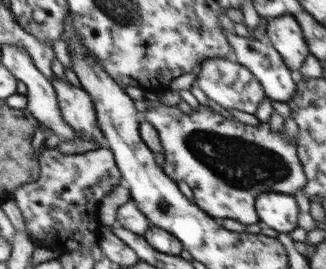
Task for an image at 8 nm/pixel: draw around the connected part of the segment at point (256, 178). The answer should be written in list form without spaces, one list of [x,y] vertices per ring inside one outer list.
[[[156,101],[143,111],[143,118],[148,121],[158,132],[162,153],[165,154],[162,169],[170,179],[178,183],[185,181],[192,189],[196,205],[213,218],[229,217],[240,223],[254,225],[260,223],[255,210],[256,198],[261,193],[278,192],[295,195],[298,190],[306,187],[302,163],[298,159],[296,151],[296,136],[292,136],[292,142],[288,141],[285,129],[281,132],[271,130],[270,121],[260,122],[257,126],[246,125],[239,120],[224,118],[212,109],[199,106],[198,111],[192,111],[189,115],[182,113],[178,106],[168,107],[161,101]]]

